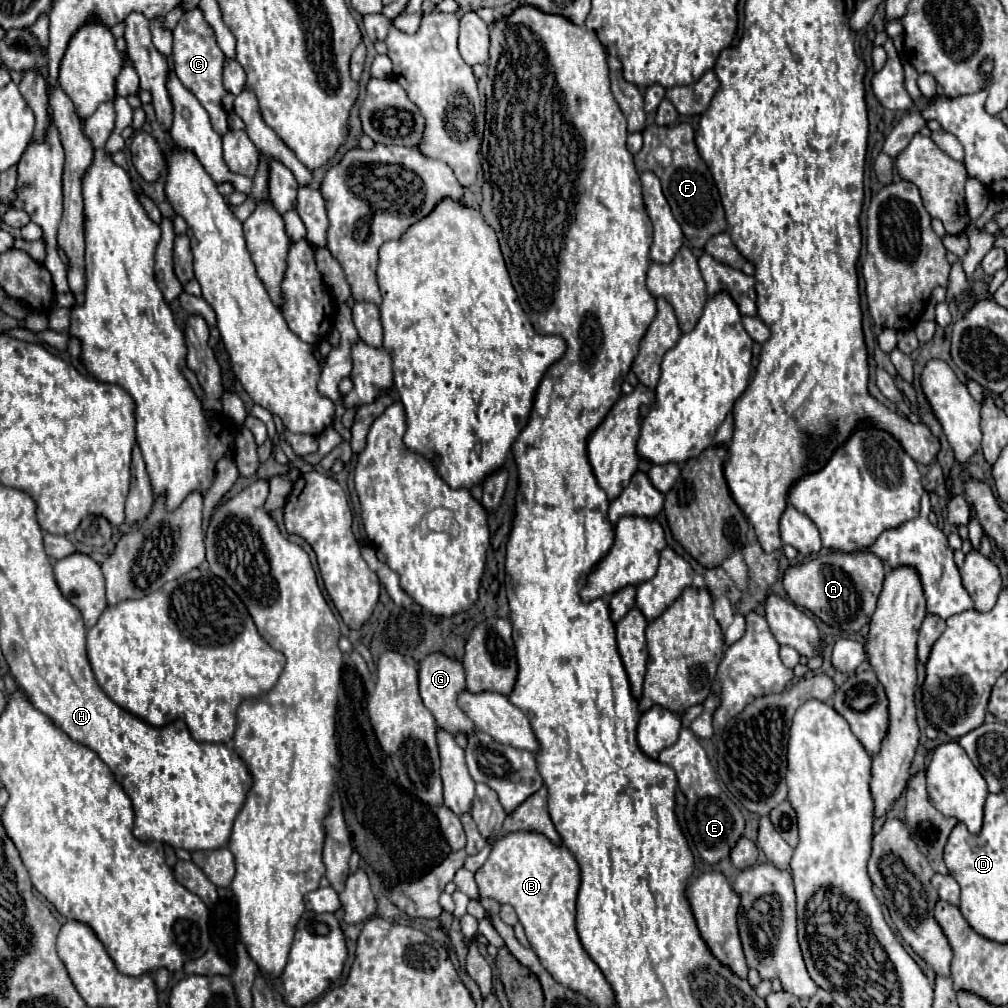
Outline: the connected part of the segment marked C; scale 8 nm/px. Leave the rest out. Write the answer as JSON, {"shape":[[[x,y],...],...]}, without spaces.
{"shape":[[[196,7],[196,9],[182,15],[182,19],[178,21],[172,35],[174,35],[172,63],[174,63],[176,75],[196,95],[196,99],[202,103],[202,107],[210,113],[210,121],[212,121],[214,131],[224,135],[228,131],[228,121],[226,121],[226,111],[222,107],[222,97],[228,91],[224,89],[224,75],[222,75],[224,73],[224,53],[216,43],[214,29],[204,19],[204,13]]]}

